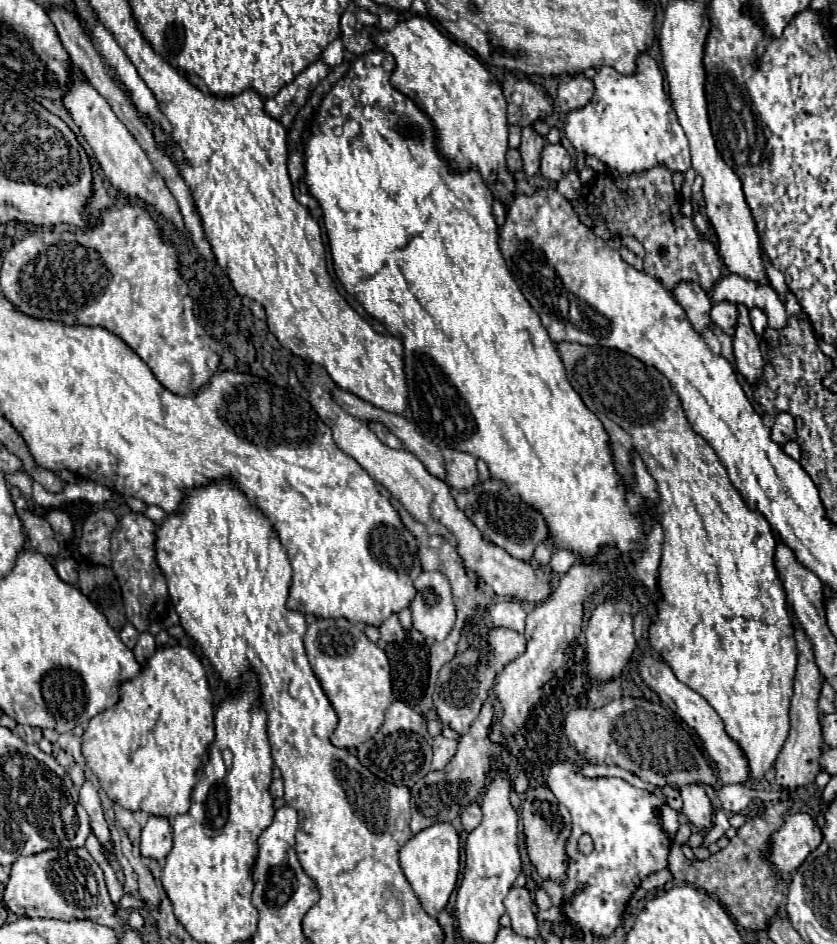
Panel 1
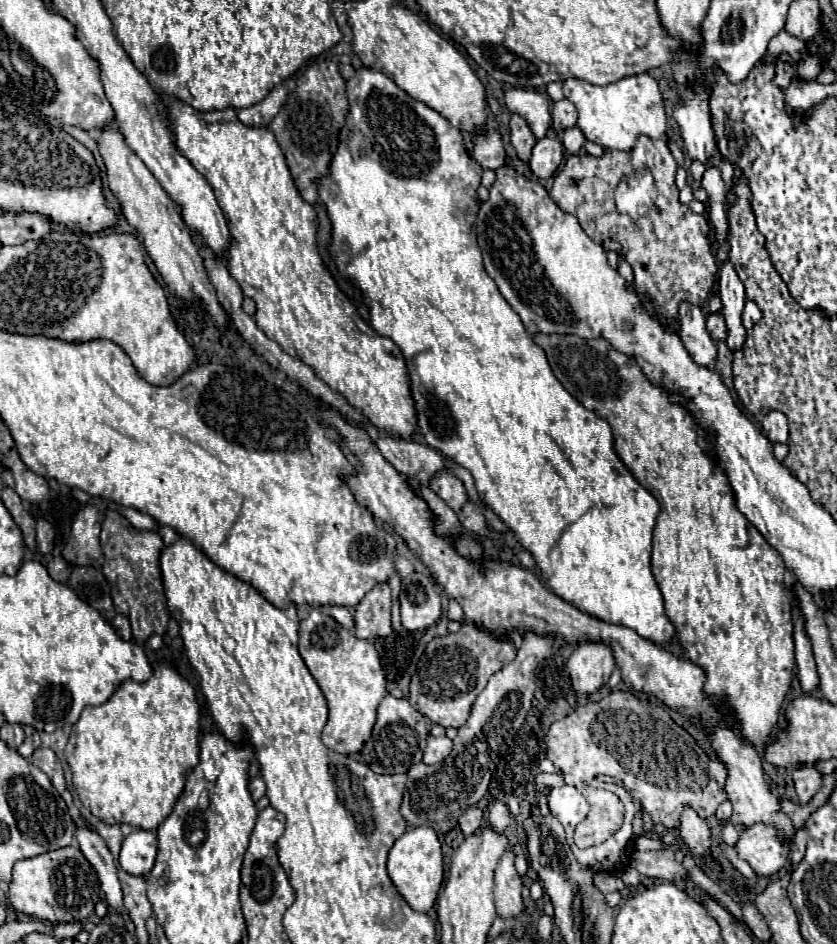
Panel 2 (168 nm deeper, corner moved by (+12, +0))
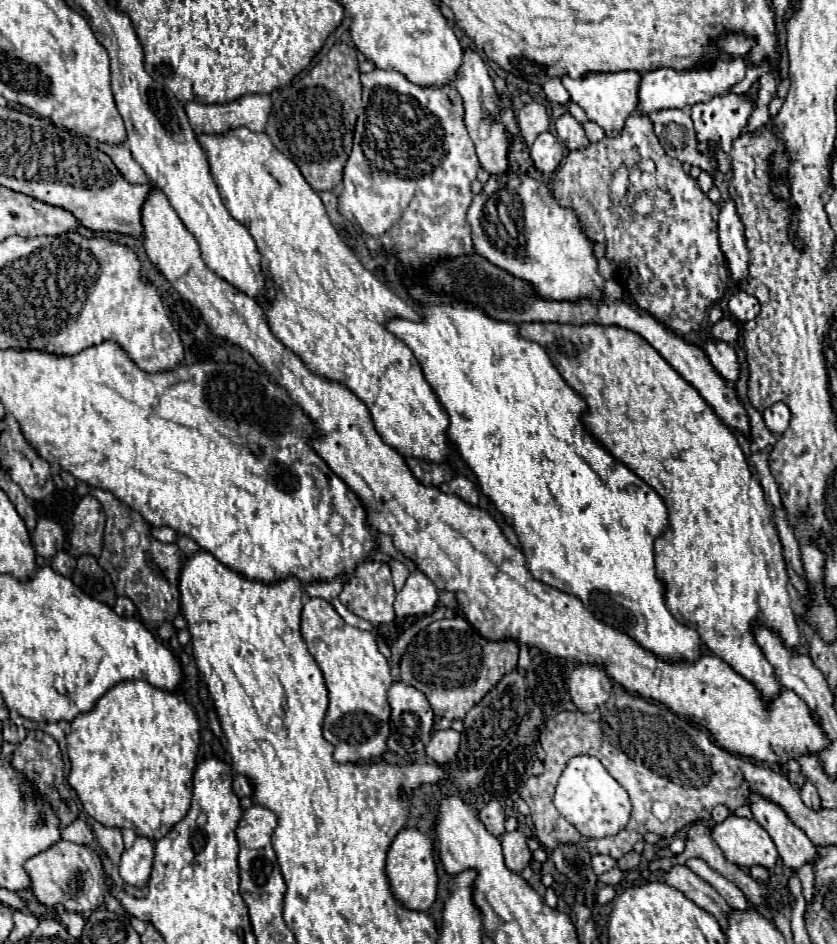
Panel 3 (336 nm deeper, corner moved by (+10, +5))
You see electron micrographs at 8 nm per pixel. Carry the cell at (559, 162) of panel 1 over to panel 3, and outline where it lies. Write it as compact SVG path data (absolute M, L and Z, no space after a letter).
M540 133L534 145L530 147L530 157L534 167L542 173L552 173L564 157L564 145L552 133Z

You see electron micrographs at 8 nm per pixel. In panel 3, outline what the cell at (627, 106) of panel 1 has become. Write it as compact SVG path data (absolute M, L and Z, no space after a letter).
M618 71L618 73L590 73L582 79L564 77L562 83L568 89L570 99L586 111L588 119L600 125L608 137L616 137L622 133L626 119L638 113L640 79L642 77L638 71Z

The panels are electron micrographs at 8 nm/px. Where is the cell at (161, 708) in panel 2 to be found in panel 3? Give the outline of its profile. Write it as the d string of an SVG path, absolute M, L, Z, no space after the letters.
M120 681L110 691L106 691L90 711L80 713L72 721L72 729L66 739L68 739L68 755L70 755L70 763L72 763L68 783L78 793L88 815L92 815L102 825L118 827L118 829L126 827L126 829L136 831L138 835L144 835L144 837L150 837L152 841L158 841L172 829L172 825L176 825L186 815L186 811L190 807L190 797L192 797L192 785L190 785L192 781L190 779L192 779L194 767L196 767L196 753L198 753L198 743L200 743L200 723L198 723L198 717L196 717L192 703L180 691L164 691L164 689L158 689L146 681Z

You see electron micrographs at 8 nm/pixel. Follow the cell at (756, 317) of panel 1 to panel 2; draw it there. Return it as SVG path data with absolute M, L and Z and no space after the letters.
M746 300L744 312L742 312L742 326L744 326L744 328L752 328L760 318L762 318L760 308L758 308L752 300Z

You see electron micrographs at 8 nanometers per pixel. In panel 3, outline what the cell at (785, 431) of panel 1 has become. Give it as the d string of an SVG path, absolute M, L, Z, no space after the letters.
M774 403L772 407L768 407L764 413L764 423L766 427L778 437L788 429L788 421L790 421L790 409L784 403Z

